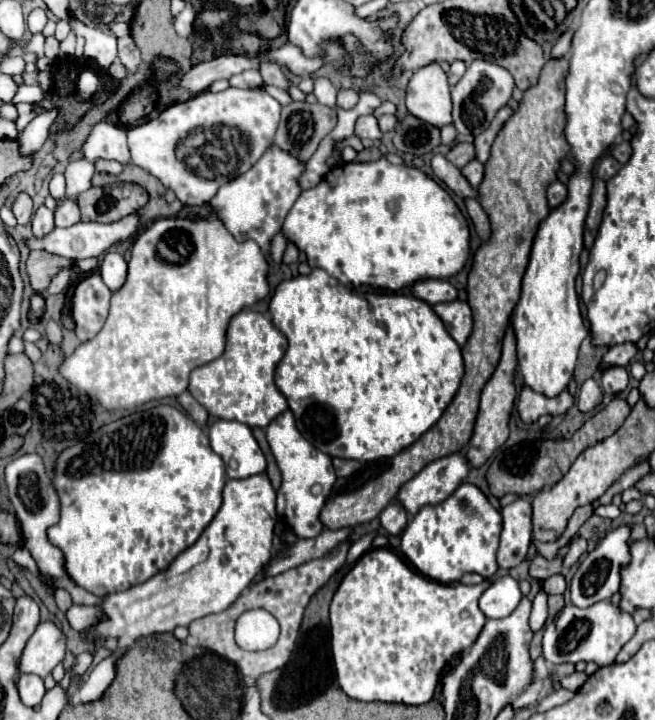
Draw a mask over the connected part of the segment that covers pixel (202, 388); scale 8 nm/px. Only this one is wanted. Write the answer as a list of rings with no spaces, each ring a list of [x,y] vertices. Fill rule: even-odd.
[[[247,309],[239,311],[229,321],[223,355],[191,371],[189,393],[207,409],[211,417],[237,419],[249,427],[267,427],[277,415],[287,411],[287,401],[273,381],[275,367],[285,349],[287,339],[267,317]]]

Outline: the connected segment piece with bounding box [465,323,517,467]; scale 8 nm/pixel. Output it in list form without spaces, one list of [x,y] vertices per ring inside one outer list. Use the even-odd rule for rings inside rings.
[[[509,323],[507,331],[505,331],[505,339],[503,339],[503,353],[501,353],[501,361],[495,369],[495,373],[491,375],[491,379],[487,381],[487,385],[483,387],[481,393],[481,405],[479,405],[479,415],[477,415],[477,423],[475,423],[475,431],[473,437],[465,449],[465,455],[469,459],[469,463],[473,467],[483,465],[497,447],[501,447],[507,437],[509,437],[509,417],[513,411],[513,403],[515,403],[515,369],[517,369],[517,355],[515,355],[515,333],[513,333],[513,325]]]

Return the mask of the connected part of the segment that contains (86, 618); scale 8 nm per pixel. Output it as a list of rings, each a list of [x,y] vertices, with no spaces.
[[[73,605],[67,611],[67,619],[71,623],[71,627],[79,633],[85,633],[87,629],[91,629],[93,625],[97,625],[99,621],[105,619],[101,607],[93,605],[93,607],[85,607],[85,605]]]

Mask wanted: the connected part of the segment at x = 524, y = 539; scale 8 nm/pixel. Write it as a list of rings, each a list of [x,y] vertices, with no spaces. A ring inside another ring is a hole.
[[[517,499],[503,507],[503,531],[497,549],[497,563],[503,569],[517,567],[531,545],[531,503]]]

